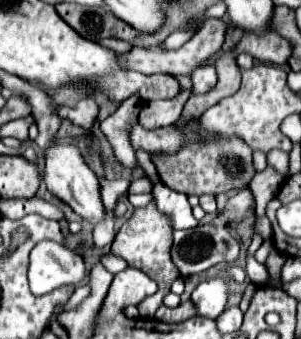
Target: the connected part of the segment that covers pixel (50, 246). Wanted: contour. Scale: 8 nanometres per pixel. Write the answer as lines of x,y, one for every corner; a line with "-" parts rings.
44,239
30,251
30,291
40,297
68,283
80,283
84,277
82,257
56,241

